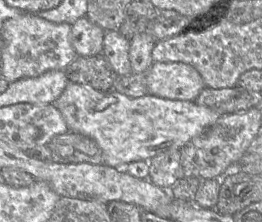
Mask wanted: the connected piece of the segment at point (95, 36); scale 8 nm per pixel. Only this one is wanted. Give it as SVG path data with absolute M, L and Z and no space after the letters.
M87 17L79 18L71 25L70 42L77 56L89 57L102 53L105 30L90 22Z

